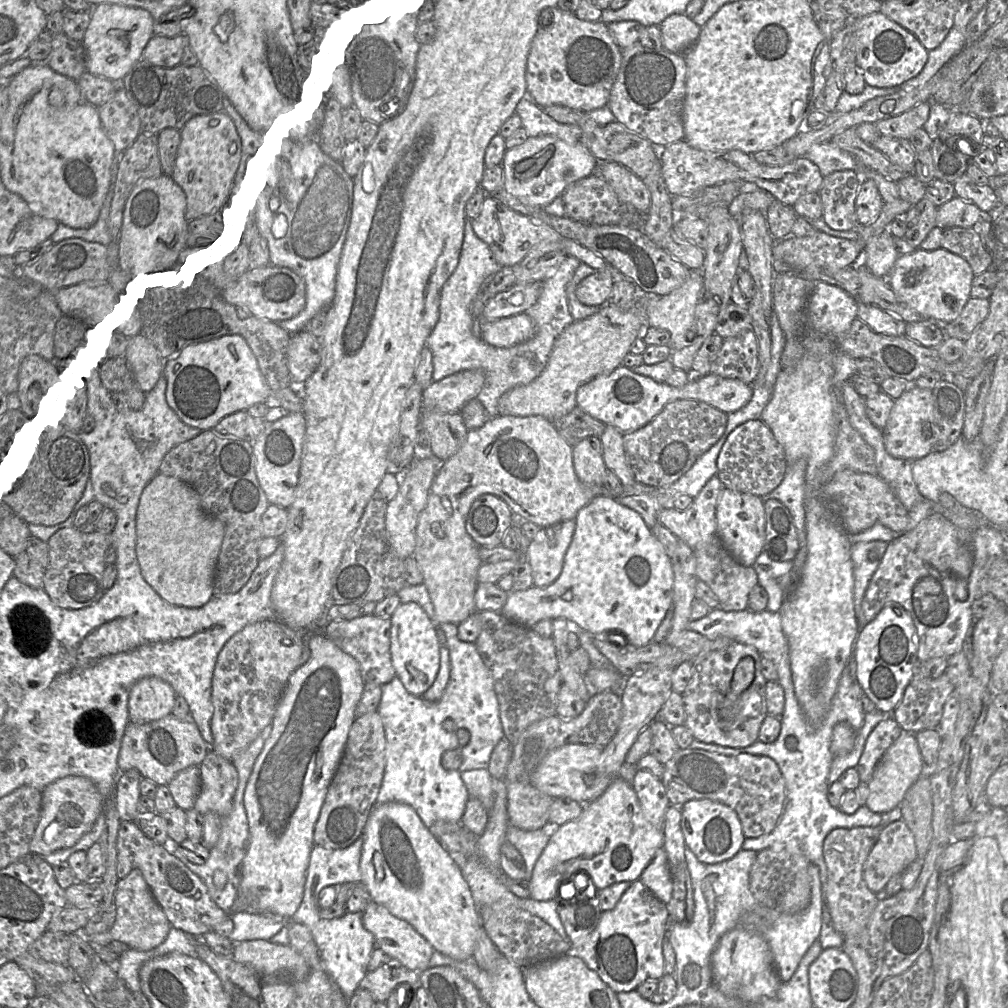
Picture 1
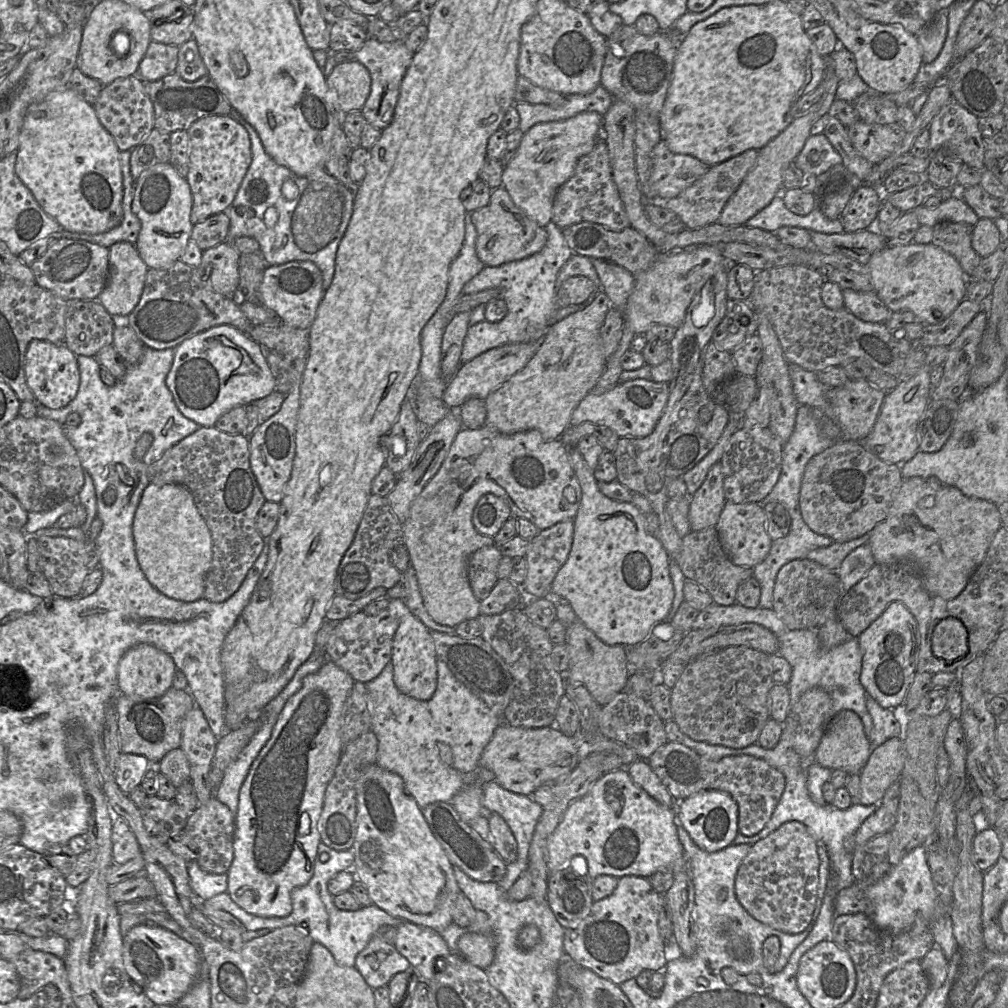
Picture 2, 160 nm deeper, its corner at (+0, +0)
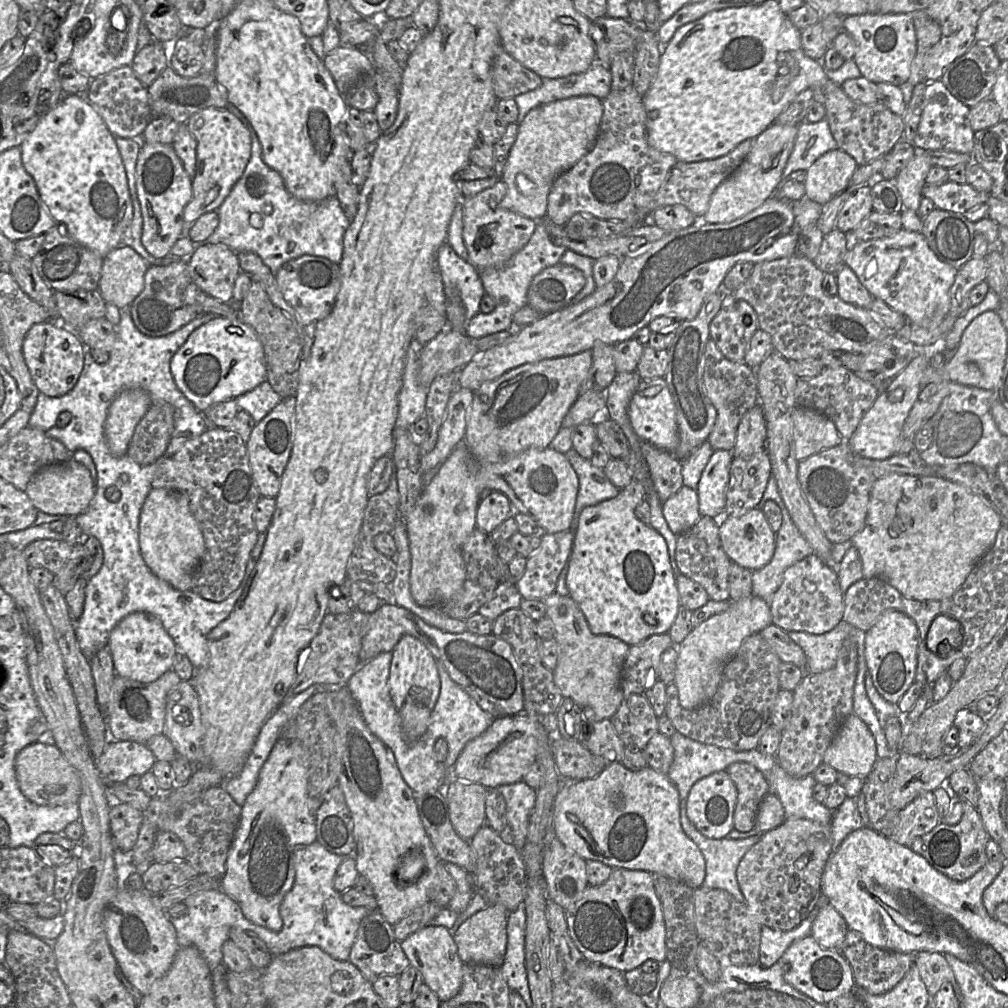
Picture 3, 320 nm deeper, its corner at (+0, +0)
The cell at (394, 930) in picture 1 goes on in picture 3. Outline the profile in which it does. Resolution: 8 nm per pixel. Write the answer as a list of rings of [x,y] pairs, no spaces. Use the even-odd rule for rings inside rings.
[[[428,925],[414,932],[400,942],[410,966],[422,974],[424,983],[438,996],[440,1002],[453,998],[461,989],[463,979],[463,961],[453,934],[444,926]]]

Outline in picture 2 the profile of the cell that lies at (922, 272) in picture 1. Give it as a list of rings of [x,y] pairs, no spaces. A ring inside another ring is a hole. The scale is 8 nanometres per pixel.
[[[932,243],[886,246],[866,266],[875,293],[891,312],[911,311],[929,325],[945,321],[966,299],[967,276],[960,264]]]

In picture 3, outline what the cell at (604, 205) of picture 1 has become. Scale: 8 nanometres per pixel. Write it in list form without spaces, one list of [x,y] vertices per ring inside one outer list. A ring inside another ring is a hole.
[[[631,84],[622,90],[611,91],[602,100],[603,116],[600,130],[592,150],[572,168],[559,175],[548,196],[547,218],[558,226],[564,226],[576,213],[603,220],[623,222],[656,195],[667,173],[678,162],[673,155],[653,148],[647,139],[646,112],[643,98]]]

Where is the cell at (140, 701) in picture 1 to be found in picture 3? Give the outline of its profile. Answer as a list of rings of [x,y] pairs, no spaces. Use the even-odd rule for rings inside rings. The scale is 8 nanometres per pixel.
[[[144,612],[124,617],[111,631],[108,648],[117,676],[143,684],[152,683],[171,670],[176,655],[175,642],[160,619]]]

